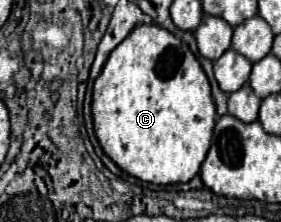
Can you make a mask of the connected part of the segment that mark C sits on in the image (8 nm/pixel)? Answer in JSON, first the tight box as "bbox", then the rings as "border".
{"bbox":[93,26,215,186],"border":[[[137,26],[109,56],[103,72],[93,86],[93,122],[95,134],[103,152],[127,174],[159,186],[189,182],[199,174],[199,168],[211,146],[215,126],[215,102],[211,98],[209,80],[189,50],[179,38],[159,26]]]}

